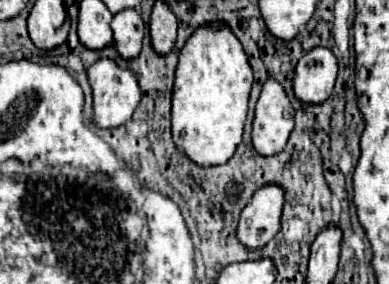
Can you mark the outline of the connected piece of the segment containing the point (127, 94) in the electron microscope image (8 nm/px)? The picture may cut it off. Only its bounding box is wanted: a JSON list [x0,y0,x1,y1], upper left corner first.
[87,58,141,128]

